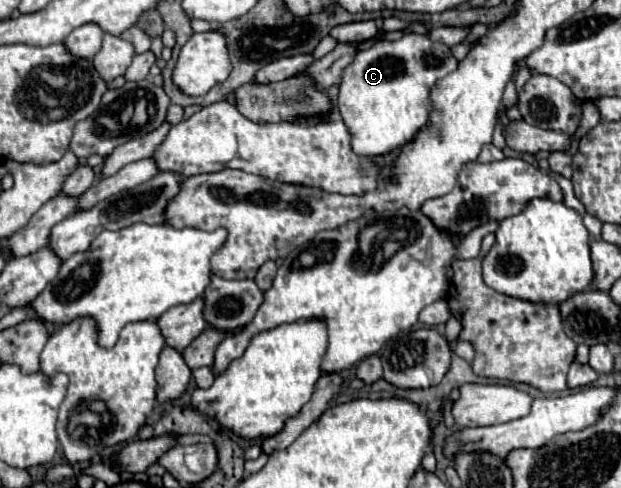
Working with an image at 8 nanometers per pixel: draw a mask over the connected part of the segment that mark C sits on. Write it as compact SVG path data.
M408 33L398 41L380 41L368 51L360 51L340 77L338 111L352 135L352 151L356 155L384 155L394 147L408 143L430 115L428 95L434 83L458 67L456 57L444 43L434 43L426 35Z

